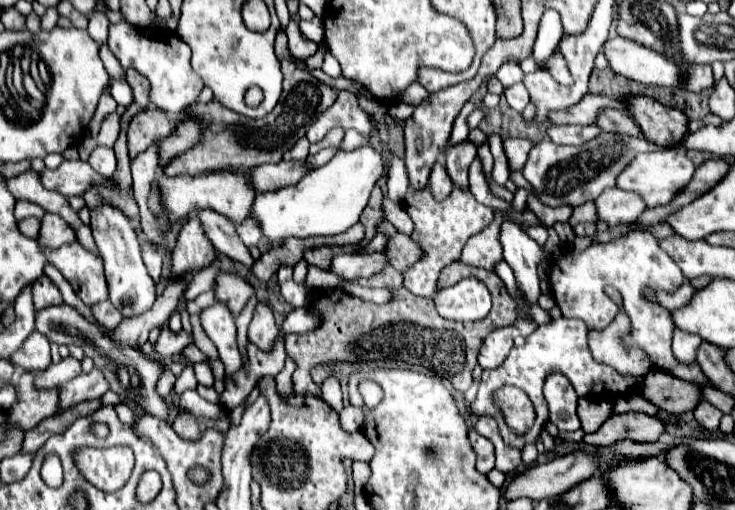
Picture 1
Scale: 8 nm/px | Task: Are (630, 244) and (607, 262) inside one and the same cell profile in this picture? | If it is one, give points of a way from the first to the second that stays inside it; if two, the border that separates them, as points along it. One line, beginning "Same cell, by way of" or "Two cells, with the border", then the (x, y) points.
Same cell, by way of (619, 253)

